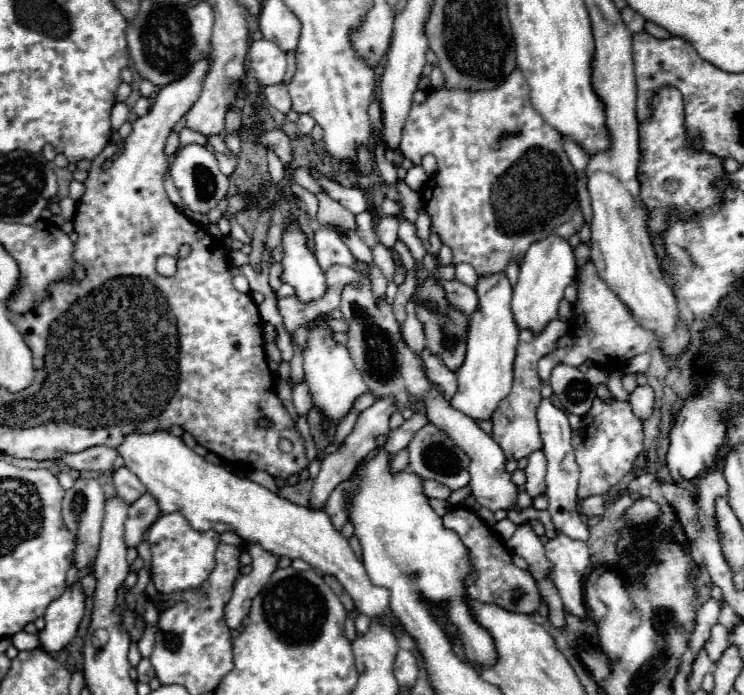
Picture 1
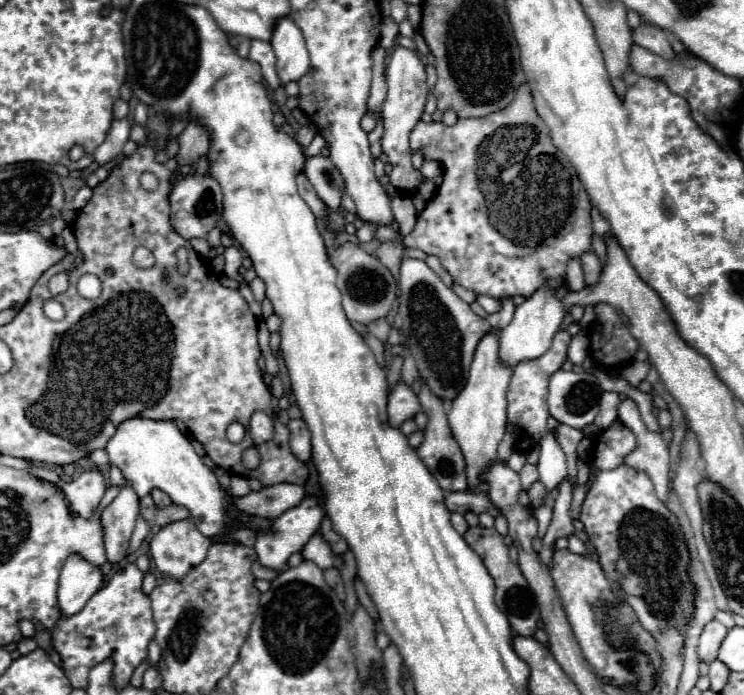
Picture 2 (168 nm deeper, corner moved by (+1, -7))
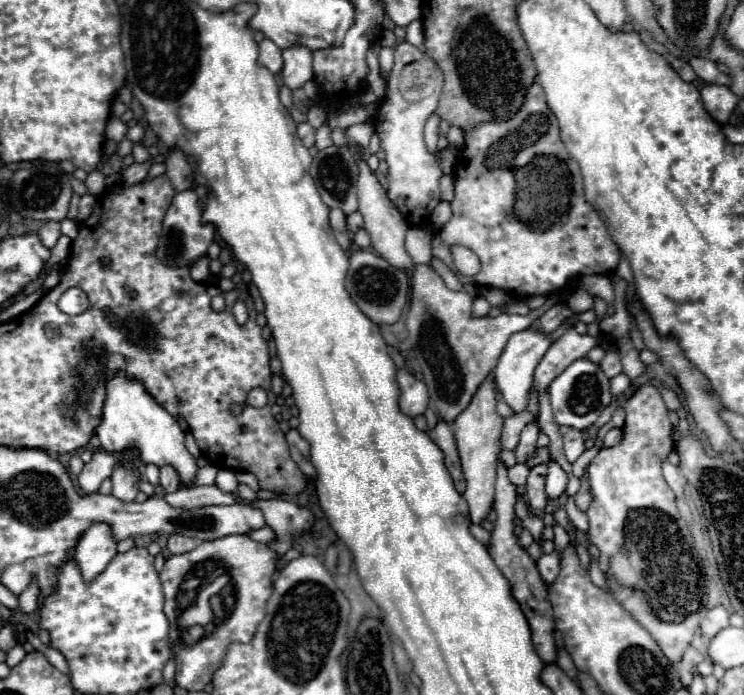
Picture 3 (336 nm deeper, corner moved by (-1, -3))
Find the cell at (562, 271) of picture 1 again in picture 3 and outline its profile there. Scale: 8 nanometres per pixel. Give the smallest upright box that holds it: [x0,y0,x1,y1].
[495,329,551,411]

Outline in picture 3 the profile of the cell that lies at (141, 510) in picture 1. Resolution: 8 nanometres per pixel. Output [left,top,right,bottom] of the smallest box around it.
[161,465,179,493]

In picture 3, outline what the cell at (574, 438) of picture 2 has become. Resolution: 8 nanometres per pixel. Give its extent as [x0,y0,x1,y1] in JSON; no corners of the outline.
[567,497,589,531]

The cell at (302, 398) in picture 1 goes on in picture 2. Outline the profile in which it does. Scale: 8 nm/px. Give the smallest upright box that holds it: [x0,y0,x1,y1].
[289,419,311,461]

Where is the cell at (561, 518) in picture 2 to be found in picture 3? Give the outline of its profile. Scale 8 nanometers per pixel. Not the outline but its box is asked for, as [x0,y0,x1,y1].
[537,553,559,585]

